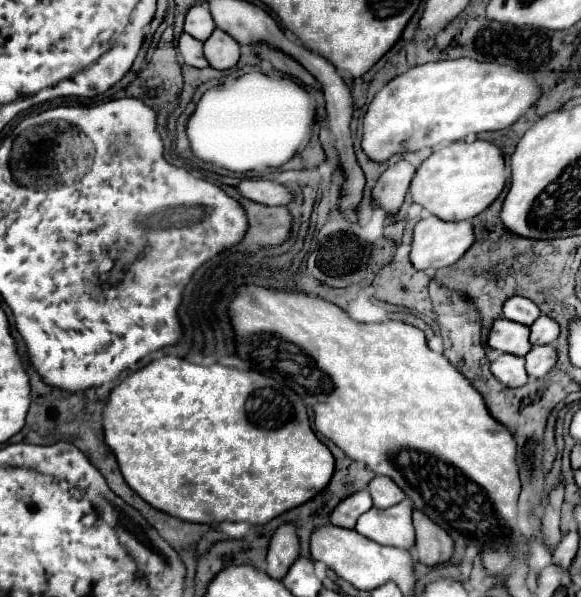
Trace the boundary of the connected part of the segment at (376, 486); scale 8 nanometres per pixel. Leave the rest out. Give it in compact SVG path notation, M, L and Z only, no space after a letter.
M375 476L367 488L369 488L369 494L373 496L373 504L377 508L395 506L397 502L401 502L405 498L405 492L387 476Z

